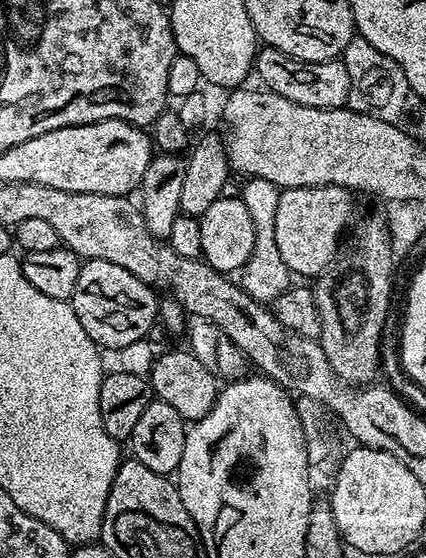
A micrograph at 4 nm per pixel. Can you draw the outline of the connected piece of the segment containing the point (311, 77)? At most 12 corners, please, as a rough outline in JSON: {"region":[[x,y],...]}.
{"region":[[262,46],[255,75],[268,90],[315,109],[345,107],[341,59],[299,61]]}

